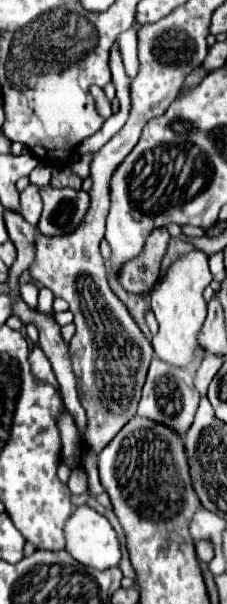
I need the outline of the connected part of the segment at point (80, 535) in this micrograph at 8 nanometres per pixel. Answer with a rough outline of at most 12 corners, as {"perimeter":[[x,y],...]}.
{"perimeter":[[90,506],[66,522],[66,550],[96,570],[122,558],[114,528]]}

